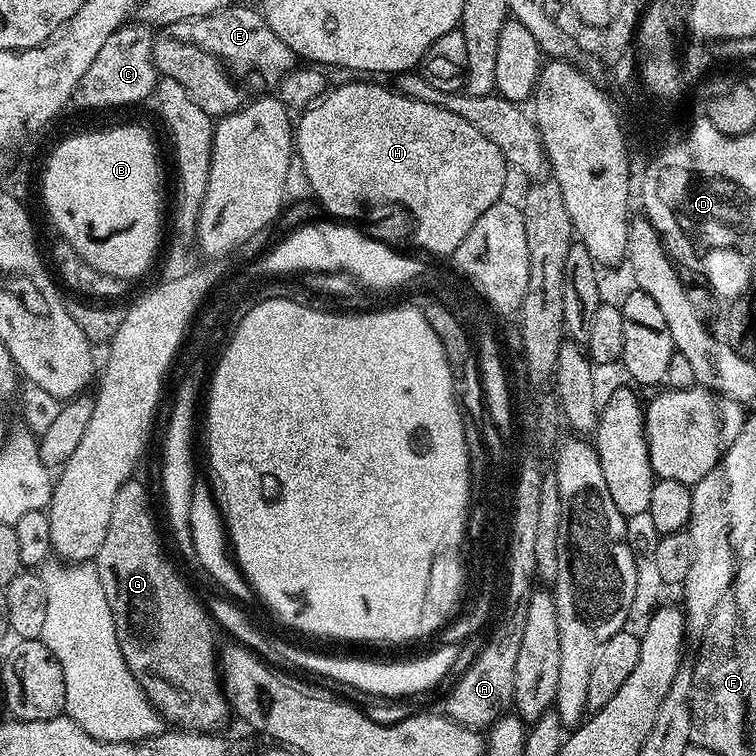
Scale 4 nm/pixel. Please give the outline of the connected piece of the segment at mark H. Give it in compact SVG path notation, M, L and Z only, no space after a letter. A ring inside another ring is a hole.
M340 84L324 93L311 108L303 109L299 113L300 121L297 119L294 124L294 148L298 153L298 164L304 167L304 176L308 179L308 184L312 187L311 195L318 201L319 207L328 211L328 216L335 218L339 212L344 212L344 222L351 221L352 212L360 212L362 205L368 204L368 200L404 200L404 204L412 207L412 212L416 212L418 218L418 239L422 241L422 249L425 253L433 252L436 258L442 258L448 249L455 252L456 247L470 234L470 226L490 210L490 206L497 204L505 195L504 179L510 175L510 169L504 163L502 154L486 134L478 134L466 118L458 118L458 114L450 114L450 110L434 106L430 102L418 102L414 98L405 96L399 90L391 92L388 88L383 88L380 84Z

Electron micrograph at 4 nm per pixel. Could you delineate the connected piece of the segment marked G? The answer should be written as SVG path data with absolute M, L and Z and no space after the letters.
M127 480L114 496L106 535L94 561L98 582L102 582L106 602L110 602L110 614L114 614L114 630L118 646L122 650L122 658L126 658L126 666L130 666L148 701L160 711L161 717L169 725L186 732L212 734L230 716L230 705L222 691L222 681L218 675L218 643L216 644L216 636L212 633L214 624L205 605L200 605L192 597L183 578L172 569L171 562L167 560L152 516L148 492L138 480Z

